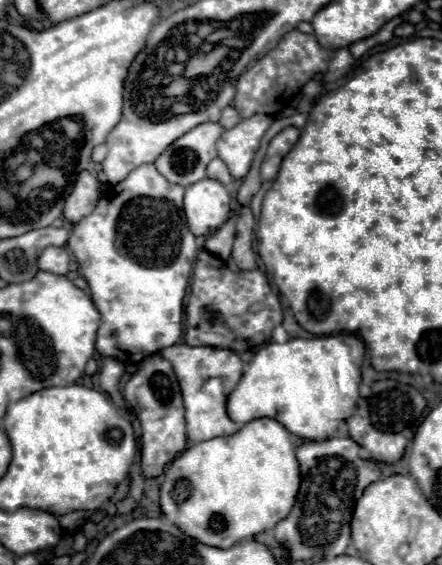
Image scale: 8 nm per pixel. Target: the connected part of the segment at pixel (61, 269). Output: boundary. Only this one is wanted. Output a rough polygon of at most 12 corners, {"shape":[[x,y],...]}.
{"shape":[[50,246],[38,258],[44,272],[66,276],[70,256]]}

